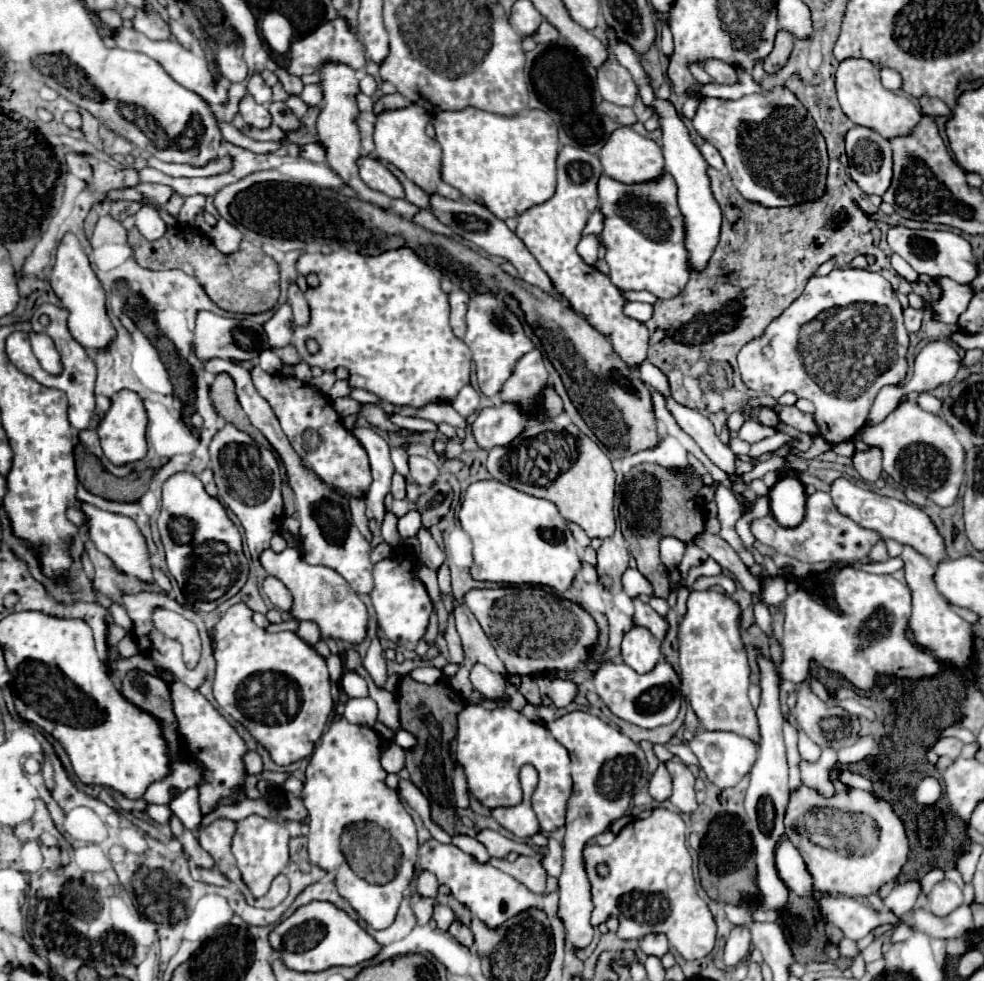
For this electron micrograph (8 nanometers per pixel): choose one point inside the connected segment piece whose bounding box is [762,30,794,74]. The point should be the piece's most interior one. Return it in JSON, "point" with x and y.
{"point":[784,41]}

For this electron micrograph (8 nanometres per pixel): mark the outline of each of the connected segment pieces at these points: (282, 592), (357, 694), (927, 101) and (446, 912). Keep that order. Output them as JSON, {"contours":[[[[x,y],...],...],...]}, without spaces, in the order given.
{"contours":[[[[268,576],[262,584],[262,590],[278,610],[290,612],[290,592],[286,590],[286,586],[278,578]]],[[[346,672],[342,676],[342,688],[344,688],[344,692],[350,698],[364,698],[364,696],[368,696],[366,680],[360,674],[356,674],[356,672]]],[[[922,96],[920,98],[920,110],[926,116],[950,116],[950,106],[946,102],[942,102],[940,98],[928,98]]],[[[436,904],[434,906],[434,916],[432,916],[434,920],[436,920],[436,926],[440,928],[440,930],[448,930],[448,926],[454,922],[454,912],[448,908],[448,906],[444,906],[444,904]]]]}

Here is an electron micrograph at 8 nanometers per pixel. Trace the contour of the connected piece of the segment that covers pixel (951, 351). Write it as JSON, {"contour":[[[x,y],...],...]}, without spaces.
{"contour":[[[944,340],[926,344],[914,362],[912,380],[904,384],[906,394],[908,392],[928,392],[940,384],[952,382],[960,364],[962,364],[962,358],[954,344],[944,342]]]}

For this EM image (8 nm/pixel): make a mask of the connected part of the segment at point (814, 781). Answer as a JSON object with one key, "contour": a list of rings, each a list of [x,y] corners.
{"contour":[[[826,748],[816,762],[800,760],[800,774],[804,786],[816,790],[824,798],[832,798],[836,794],[836,788],[830,780],[830,770],[834,764],[836,764],[836,752],[830,748]]]}

